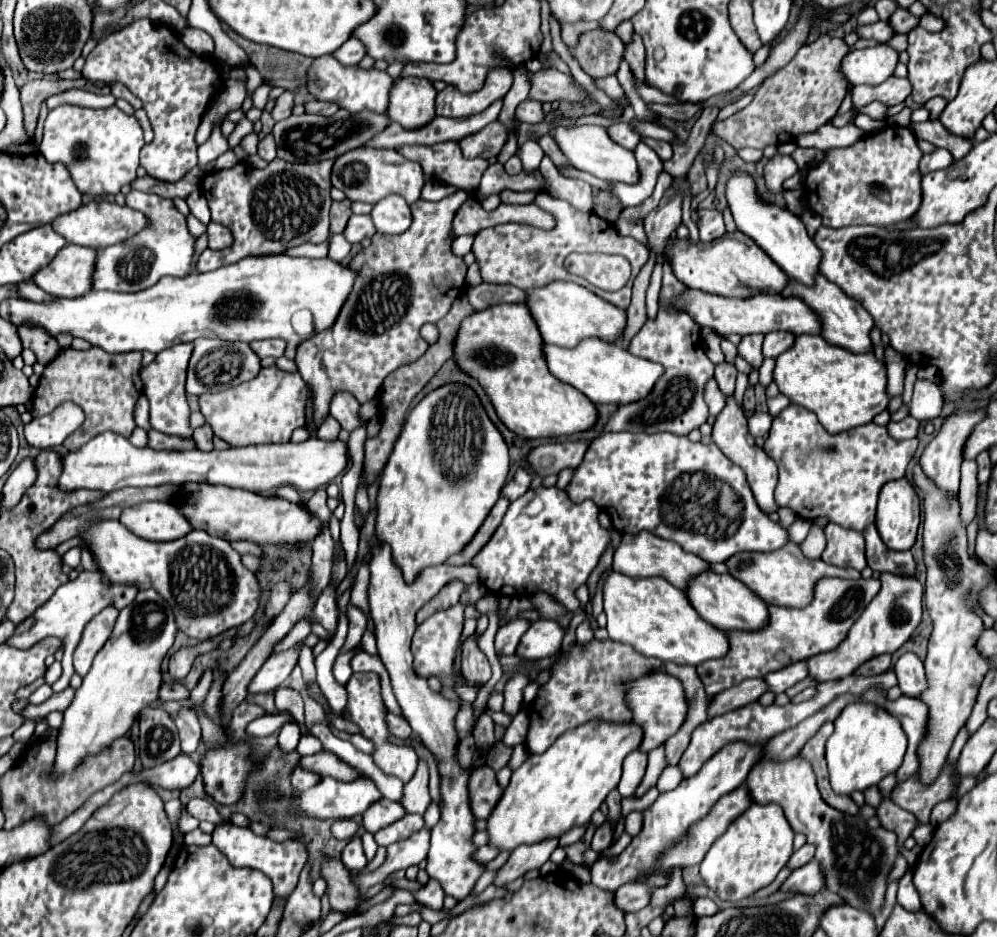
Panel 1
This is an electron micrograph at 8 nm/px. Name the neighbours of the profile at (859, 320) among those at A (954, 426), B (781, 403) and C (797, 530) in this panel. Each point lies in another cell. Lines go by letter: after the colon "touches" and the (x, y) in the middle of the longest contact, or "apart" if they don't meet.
A: apart
B: apart
C: apart

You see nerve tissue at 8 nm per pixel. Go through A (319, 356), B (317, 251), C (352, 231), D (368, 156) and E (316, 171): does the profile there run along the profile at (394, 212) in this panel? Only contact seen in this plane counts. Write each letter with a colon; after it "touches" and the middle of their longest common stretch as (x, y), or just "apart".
A: touches (404, 230)
B: apart
C: touches (372, 222)
D: touches (393, 193)
E: apart

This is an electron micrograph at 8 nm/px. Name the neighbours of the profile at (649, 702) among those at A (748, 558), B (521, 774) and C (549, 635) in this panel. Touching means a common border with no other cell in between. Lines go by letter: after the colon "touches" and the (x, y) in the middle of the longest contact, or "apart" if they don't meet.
A: apart
B: touches (641, 732)
C: apart

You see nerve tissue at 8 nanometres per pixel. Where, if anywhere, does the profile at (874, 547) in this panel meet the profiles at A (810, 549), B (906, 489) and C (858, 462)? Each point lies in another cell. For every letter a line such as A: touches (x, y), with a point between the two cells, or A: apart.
A: apart
B: touches (885, 543)
C: touches (867, 527)

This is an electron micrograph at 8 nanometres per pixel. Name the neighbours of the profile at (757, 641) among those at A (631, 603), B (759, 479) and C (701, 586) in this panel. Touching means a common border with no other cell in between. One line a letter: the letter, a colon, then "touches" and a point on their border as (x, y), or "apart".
A: touches (719, 657)
B: apart
C: touches (757, 629)

